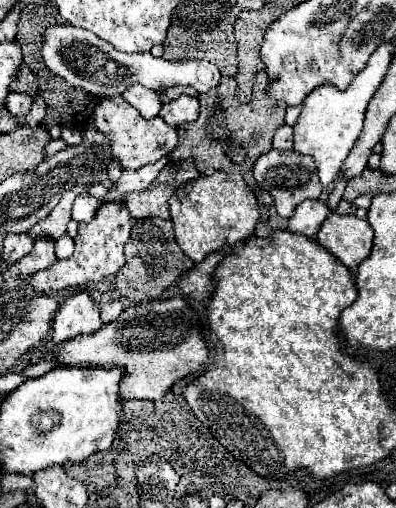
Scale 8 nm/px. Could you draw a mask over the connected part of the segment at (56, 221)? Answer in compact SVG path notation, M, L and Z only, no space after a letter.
M76 185L76 189L70 189L70 191L62 197L62 201L54 207L54 211L52 211L44 221L40 221L38 225L34 225L34 227L30 229L32 237L38 237L38 235L46 235L46 237L52 237L52 239L62 237L62 235L66 233L68 221L72 219L72 217L70 217L72 203L74 203L74 199L76 199L82 191L86 191L86 189L88 189L88 185L84 185L84 187L78 187L78 185Z

